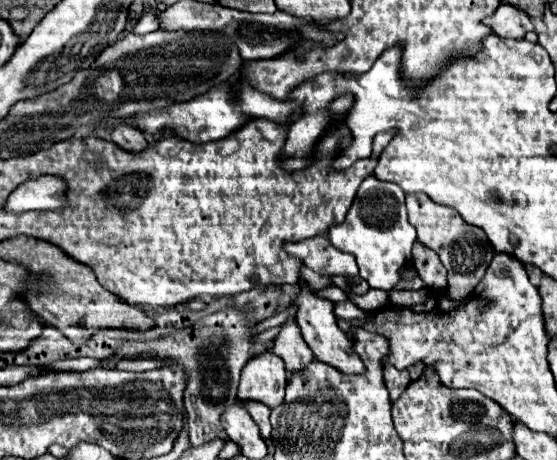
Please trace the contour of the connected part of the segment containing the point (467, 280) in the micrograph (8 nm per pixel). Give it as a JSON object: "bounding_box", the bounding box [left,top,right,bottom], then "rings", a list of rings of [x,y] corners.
{"bounding_box":[406,193,494,300],"rings":[[[424,193],[408,194],[406,208],[410,224],[418,230],[418,240],[434,252],[448,252],[438,254],[448,270],[448,296],[454,300],[466,298],[468,292],[474,290],[476,282],[484,276],[490,260],[494,258],[494,248],[490,246],[484,230],[466,224],[462,216],[456,214],[452,208],[432,202]]]}

